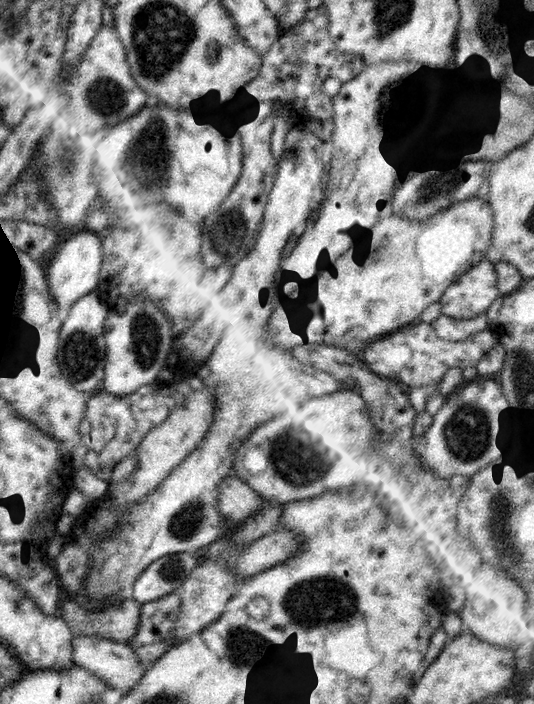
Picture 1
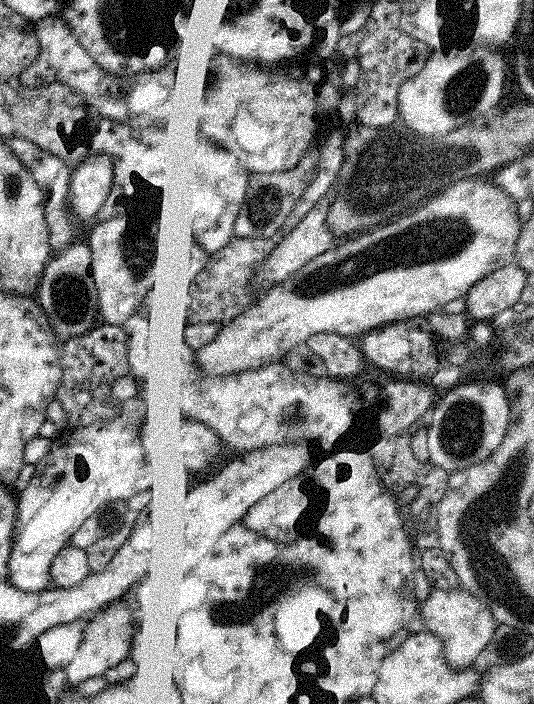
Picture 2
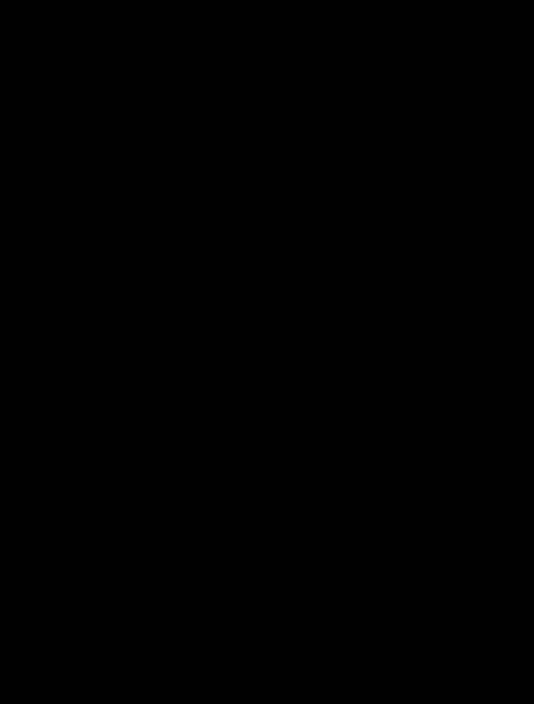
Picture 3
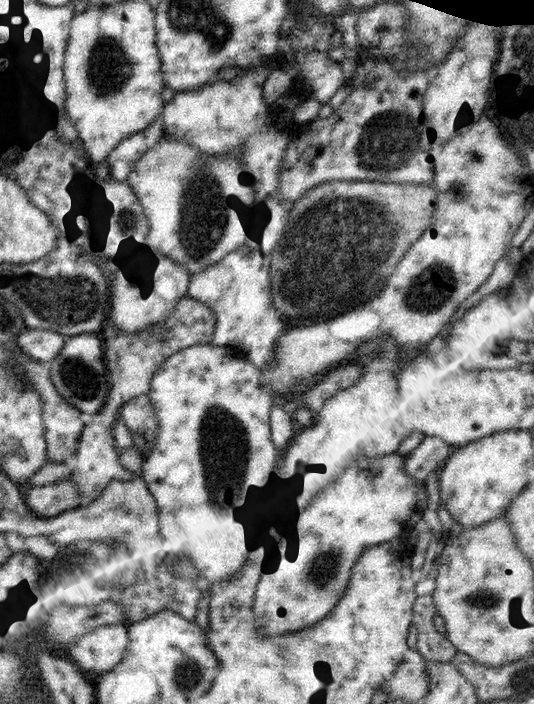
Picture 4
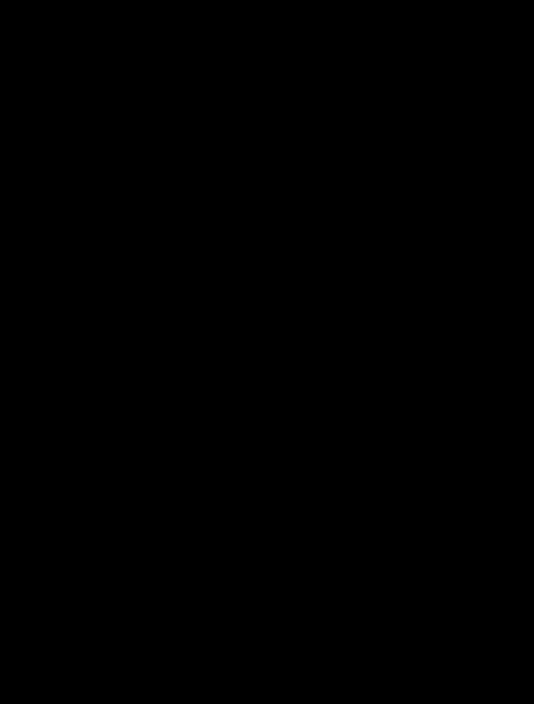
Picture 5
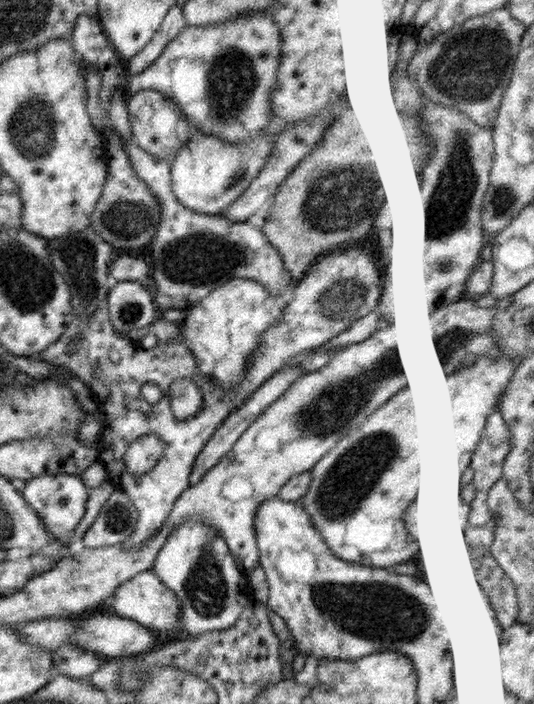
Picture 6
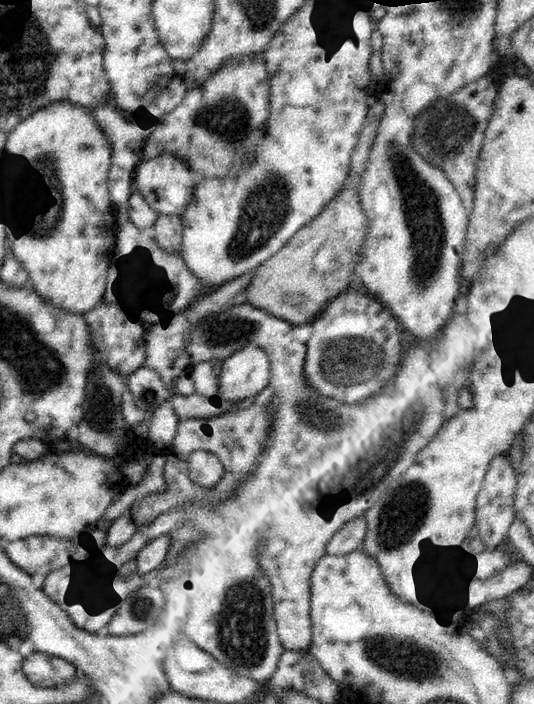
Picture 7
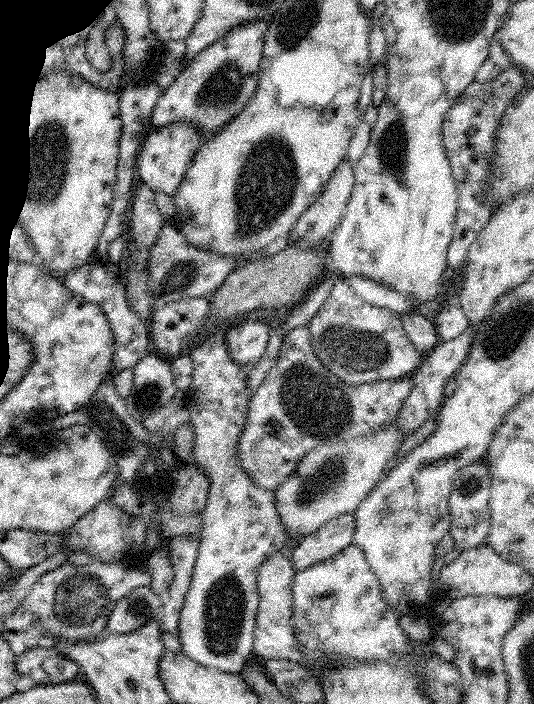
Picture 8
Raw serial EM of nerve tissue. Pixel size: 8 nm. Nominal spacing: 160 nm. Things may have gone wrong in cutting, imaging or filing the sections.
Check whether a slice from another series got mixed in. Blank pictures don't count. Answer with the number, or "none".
none

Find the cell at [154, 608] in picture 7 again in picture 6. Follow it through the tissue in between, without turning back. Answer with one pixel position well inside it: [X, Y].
[118, 519]

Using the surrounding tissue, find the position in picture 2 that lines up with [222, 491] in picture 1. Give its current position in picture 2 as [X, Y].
[210, 446]

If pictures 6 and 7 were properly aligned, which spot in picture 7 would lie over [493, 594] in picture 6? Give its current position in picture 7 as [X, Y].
[499, 645]

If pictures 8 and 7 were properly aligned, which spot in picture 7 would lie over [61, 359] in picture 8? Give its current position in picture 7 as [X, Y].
[69, 372]

